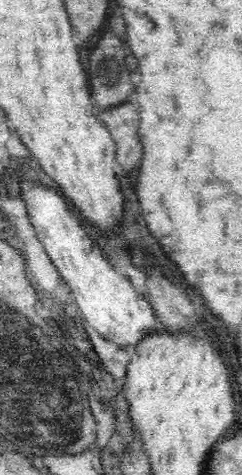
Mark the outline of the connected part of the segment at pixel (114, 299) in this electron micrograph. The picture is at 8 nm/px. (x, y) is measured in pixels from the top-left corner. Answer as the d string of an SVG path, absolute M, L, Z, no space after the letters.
M31 178L21 182L24 207L31 218L40 242L64 282L70 286L80 312L86 317L88 326L106 340L116 344L120 350L133 350L148 337L158 333L155 310L149 299L140 295L128 279L114 270L107 258L88 233L84 225L72 215L68 203L54 189L37 185Z

